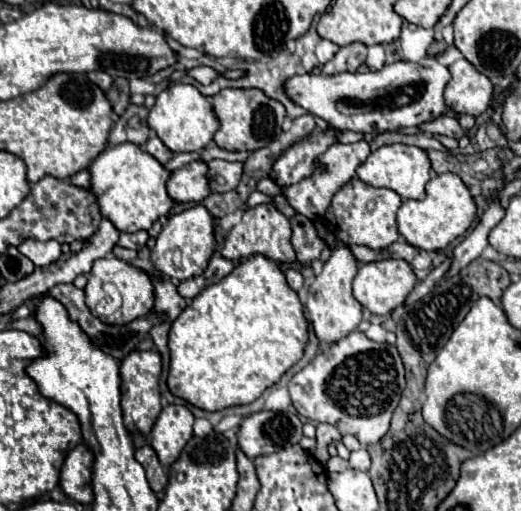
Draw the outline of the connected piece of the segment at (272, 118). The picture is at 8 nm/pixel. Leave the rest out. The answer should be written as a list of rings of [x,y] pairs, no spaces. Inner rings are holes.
[[[223,89],[209,99],[221,123],[213,141],[227,151],[257,151],[267,147],[279,133],[285,119],[285,107],[267,97],[261,89]]]

